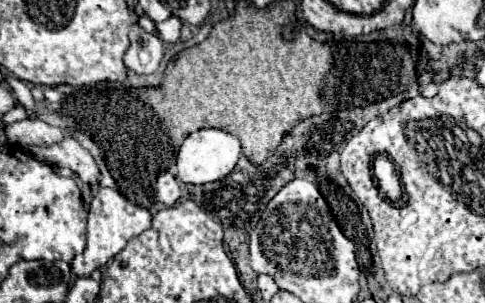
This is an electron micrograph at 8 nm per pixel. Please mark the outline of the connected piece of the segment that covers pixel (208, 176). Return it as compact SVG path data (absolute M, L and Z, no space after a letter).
M200 129L188 135L176 155L176 179L202 185L226 177L240 159L240 141L222 129Z

